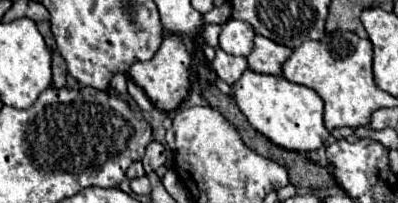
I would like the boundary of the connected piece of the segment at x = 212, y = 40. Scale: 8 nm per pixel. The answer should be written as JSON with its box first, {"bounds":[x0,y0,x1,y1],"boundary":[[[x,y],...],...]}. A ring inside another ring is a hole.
{"bounds":[205,25,221,47],"boundary":[[[207,25],[205,27],[205,43],[211,47],[219,45],[219,33],[221,33],[221,25]]]}

